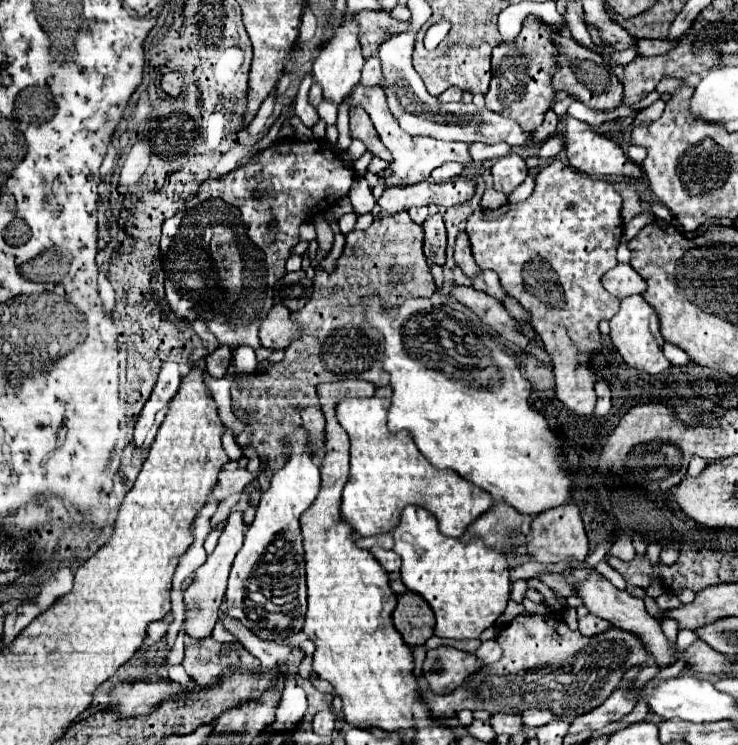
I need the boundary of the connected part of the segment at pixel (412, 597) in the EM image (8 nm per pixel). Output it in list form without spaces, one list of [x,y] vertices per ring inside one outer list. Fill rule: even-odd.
[[[404,591],[396,597],[398,605],[392,613],[396,631],[410,647],[424,645],[434,635],[434,613],[428,603],[412,591]]]

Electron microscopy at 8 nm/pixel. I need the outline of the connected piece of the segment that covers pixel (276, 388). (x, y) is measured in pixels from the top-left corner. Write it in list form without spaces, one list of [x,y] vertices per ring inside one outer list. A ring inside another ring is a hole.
[[[400,211],[398,215],[390,215],[390,217],[376,217],[374,223],[366,231],[352,231],[350,235],[346,235],[346,247],[344,247],[344,253],[338,257],[334,271],[326,271],[318,267],[316,277],[314,277],[316,291],[310,303],[302,311],[292,313],[292,319],[298,325],[302,325],[302,337],[286,349],[284,359],[280,363],[270,365],[268,369],[258,367],[252,373],[236,375],[232,383],[232,401],[240,405],[242,409],[248,409],[248,413],[252,415],[250,423],[246,423],[246,431],[238,435],[236,441],[240,447],[246,447],[246,445],[254,447],[258,455],[266,459],[266,469],[258,477],[258,483],[264,491],[270,485],[272,475],[280,467],[284,467],[284,461],[288,459],[284,439],[294,427],[304,427],[308,431],[310,435],[308,445],[312,449],[310,451],[312,457],[316,457],[320,449],[324,447],[324,415],[320,411],[318,395],[316,395],[316,387],[320,383],[340,381],[340,379],[364,379],[364,381],[374,383],[376,387],[388,385],[390,377],[382,369],[382,359],[384,359],[382,333],[376,331],[366,321],[362,313],[364,311],[362,297],[370,297],[378,293],[378,297],[382,299],[382,307],[398,307],[410,297],[432,297],[432,293],[436,291],[436,285],[430,273],[430,265],[426,263],[426,257],[422,253],[422,239],[424,239],[424,231],[420,225],[412,223],[412,219],[408,217],[408,211]]]

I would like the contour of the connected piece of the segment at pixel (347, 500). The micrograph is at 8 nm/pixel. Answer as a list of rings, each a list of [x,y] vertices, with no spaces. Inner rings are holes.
[[[378,397],[342,399],[336,407],[338,421],[350,437],[350,479],[343,489],[341,503],[344,519],[362,537],[374,537],[398,527],[406,505],[420,505],[438,519],[442,535],[462,537],[468,525],[494,505],[494,499],[454,471],[430,467],[408,431],[388,431],[389,407],[390,399]]]

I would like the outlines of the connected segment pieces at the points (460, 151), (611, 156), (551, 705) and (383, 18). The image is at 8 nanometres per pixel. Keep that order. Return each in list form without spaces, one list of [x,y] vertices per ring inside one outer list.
[[[356,85],[354,87],[354,95],[350,99],[350,107],[354,107],[354,105],[356,107],[362,107],[370,115],[370,119],[372,119],[376,131],[378,131],[380,141],[384,143],[384,147],[394,157],[394,161],[390,163],[390,167],[382,175],[384,189],[398,187],[398,185],[414,185],[414,183],[420,183],[420,181],[428,179],[430,173],[436,167],[440,167],[442,163],[446,163],[446,161],[458,161],[462,165],[466,165],[466,163],[472,161],[466,143],[446,143],[446,141],[436,141],[436,139],[430,139],[430,137],[406,133],[398,125],[398,121],[394,119],[394,115],[390,113],[388,103],[386,103],[386,95],[384,95],[382,87],[362,87],[362,85]]]
[[[566,115],[566,119],[562,121],[564,127],[562,127],[562,135],[564,135],[564,141],[566,141],[566,155],[568,155],[568,161],[574,169],[586,173],[586,175],[592,175],[592,177],[604,177],[604,175],[620,175],[620,177],[636,177],[640,179],[644,173],[642,173],[642,167],[638,163],[632,163],[622,147],[612,139],[612,137],[606,137],[606,135],[598,135],[594,127],[590,127],[588,123],[584,121],[578,121],[570,115]]]
[[[520,615],[500,631],[496,641],[504,651],[502,659],[494,663],[498,665],[498,673],[482,669],[468,685],[458,687],[450,695],[422,691],[422,699],[428,703],[434,719],[452,719],[462,709],[484,709],[490,715],[550,709],[570,721],[602,705],[618,687],[624,673],[634,665],[644,665],[648,659],[644,645],[628,631],[612,627],[602,635],[584,637],[578,631],[570,631],[556,615]]]
[[[384,11],[360,13],[356,15],[356,21],[359,28],[359,42],[366,59],[372,55],[378,55],[380,43],[386,39],[386,35],[398,35],[398,33],[410,31],[410,23],[392,19],[390,13],[384,13]]]

